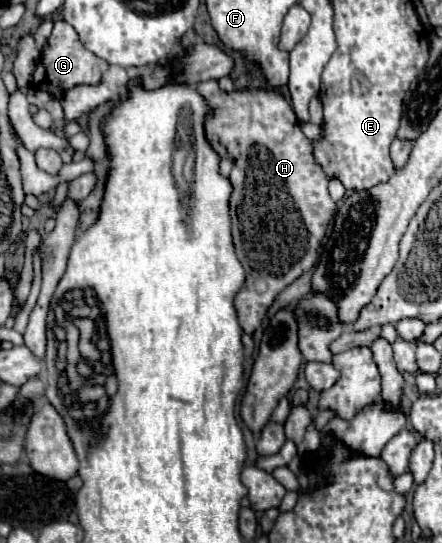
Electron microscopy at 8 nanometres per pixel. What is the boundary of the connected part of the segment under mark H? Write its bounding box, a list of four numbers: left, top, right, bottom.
[196,81,336,335]

